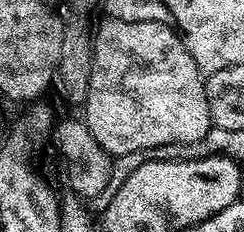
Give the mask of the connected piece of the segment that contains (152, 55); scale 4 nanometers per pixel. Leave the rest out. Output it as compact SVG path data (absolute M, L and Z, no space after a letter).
M109 17L98 27L97 37L95 33L93 41L88 109L89 117L84 118L85 125L95 137L95 142L110 158L144 153L151 147L195 143L203 139L213 125L201 69L195 59L191 59L191 51L183 47L177 32L170 25L158 21L120 21Z

